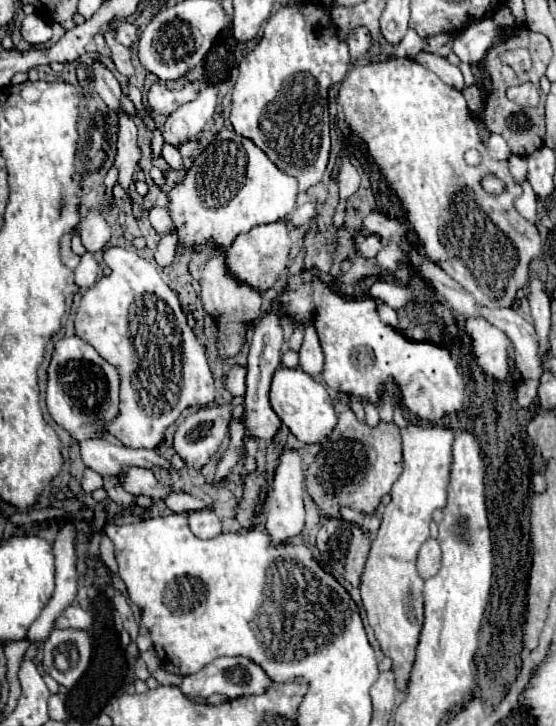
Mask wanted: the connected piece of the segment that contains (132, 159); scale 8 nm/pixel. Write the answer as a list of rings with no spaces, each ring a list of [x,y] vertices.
[[[122,116],[118,122],[118,156],[116,156],[116,168],[120,174],[120,184],[124,190],[128,190],[130,182],[134,180],[134,174],[138,170],[138,162],[142,158],[142,150],[138,146],[136,138],[136,124],[130,116]]]

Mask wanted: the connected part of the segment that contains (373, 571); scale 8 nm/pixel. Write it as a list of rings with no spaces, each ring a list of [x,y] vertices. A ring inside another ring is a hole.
[[[408,422],[408,426],[402,430],[402,442],[404,442],[404,472],[390,490],[392,502],[386,506],[382,526],[372,542],[364,566],[360,592],[376,640],[384,656],[392,660],[396,688],[400,692],[406,692],[424,624],[424,598],[422,598],[424,582],[416,572],[416,556],[420,546],[428,540],[428,526],[432,522],[432,512],[444,506],[446,502],[446,484],[452,462],[454,432],[450,428],[438,428],[432,424],[416,426]]]

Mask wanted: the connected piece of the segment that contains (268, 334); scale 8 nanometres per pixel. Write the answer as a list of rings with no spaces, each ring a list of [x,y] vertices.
[[[272,304],[272,312],[268,312],[256,326],[254,326],[254,338],[252,338],[252,346],[250,346],[250,354],[248,354],[248,374],[246,374],[246,396],[244,396],[244,408],[246,408],[246,420],[244,420],[244,430],[246,436],[254,436],[260,440],[272,440],[282,422],[276,416],[276,412],[272,410],[270,402],[268,402],[268,390],[270,390],[270,382],[272,382],[272,374],[274,370],[280,366],[280,350],[282,350],[282,326],[280,326],[282,318],[276,310],[276,304]]]

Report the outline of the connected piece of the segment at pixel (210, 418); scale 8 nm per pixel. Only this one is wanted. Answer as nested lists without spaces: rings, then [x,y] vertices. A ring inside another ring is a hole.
[[[234,404],[202,408],[190,414],[174,434],[174,450],[190,468],[202,468],[228,434]]]

